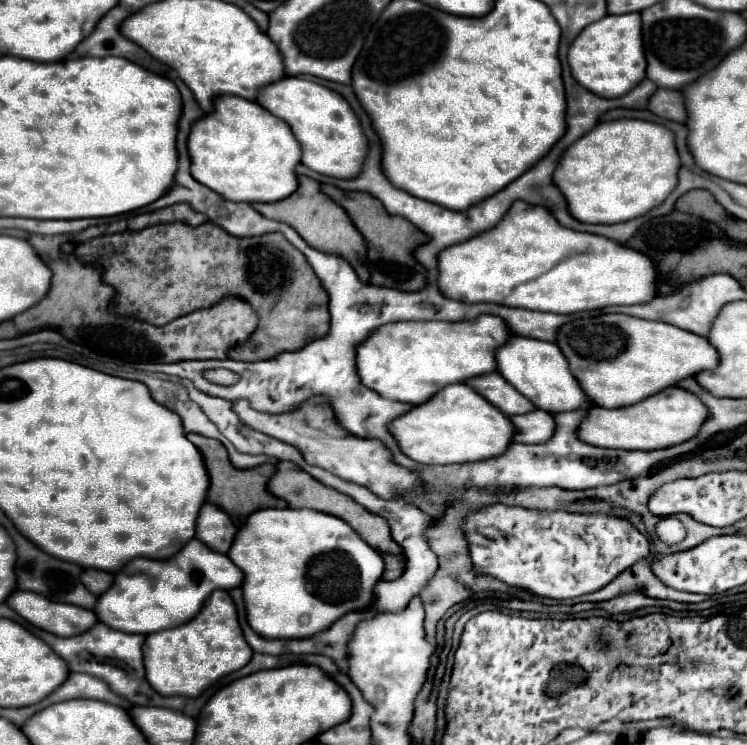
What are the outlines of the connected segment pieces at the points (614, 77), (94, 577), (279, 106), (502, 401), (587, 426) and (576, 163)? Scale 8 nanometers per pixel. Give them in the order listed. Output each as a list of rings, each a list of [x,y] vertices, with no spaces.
[[[639,13],[607,15],[585,27],[569,47],[569,67],[579,85],[599,97],[621,97],[645,79],[645,53],[641,49],[641,17]]]
[[[85,569],[81,573],[81,583],[93,593],[93,595],[101,595],[105,593],[105,589],[109,589],[109,585],[113,585],[113,575],[99,571],[99,569]]]
[[[285,77],[261,89],[257,103],[293,129],[303,147],[301,161],[309,169],[335,179],[355,179],[363,171],[363,163],[369,155],[369,143],[359,117],[337,91],[331,91],[315,81]]]
[[[489,373],[485,377],[473,377],[469,383],[477,393],[481,393],[489,403],[493,403],[497,409],[501,409],[505,415],[521,415],[521,413],[531,413],[537,409],[527,397],[517,393],[513,385],[509,385],[499,373]]]
[[[663,389],[661,393],[625,407],[625,409],[601,409],[593,407],[579,427],[581,441],[587,441],[595,447],[609,447],[609,449],[627,449],[627,451],[653,451],[653,449],[667,449],[673,445],[681,445],[693,439],[701,425],[707,421],[709,409],[705,409],[703,401],[681,389]]]
[[[641,119],[599,123],[575,141],[559,159],[555,183],[569,203],[569,211],[583,223],[625,223],[647,215],[677,187],[681,161],[671,129]]]

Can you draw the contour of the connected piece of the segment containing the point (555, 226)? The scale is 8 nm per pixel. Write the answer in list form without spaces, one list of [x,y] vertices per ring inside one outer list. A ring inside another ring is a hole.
[[[515,201],[509,215],[493,229],[439,253],[439,269],[439,287],[447,297],[461,303],[497,303],[505,307],[523,307],[563,315],[597,311],[611,305],[645,305],[657,297],[659,277],[657,265],[645,253],[601,235],[563,227],[547,207],[529,205],[525,201]]]

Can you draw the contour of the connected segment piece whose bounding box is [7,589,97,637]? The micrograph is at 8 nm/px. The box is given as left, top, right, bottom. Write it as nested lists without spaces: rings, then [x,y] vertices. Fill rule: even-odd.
[[[17,589],[9,595],[7,605],[31,625],[57,637],[75,637],[97,623],[97,615],[93,611],[69,603],[55,603],[47,597],[41,597],[39,593]]]

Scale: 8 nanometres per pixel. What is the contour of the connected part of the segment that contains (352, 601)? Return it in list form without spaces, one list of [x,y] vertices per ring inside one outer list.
[[[261,509],[247,517],[245,525],[227,553],[231,561],[245,573],[243,597],[247,607],[247,621],[255,633],[267,639],[307,639],[327,631],[335,619],[345,613],[369,609],[375,601],[375,585],[381,581],[385,561],[381,555],[365,545],[351,525],[339,517],[311,511],[311,509]]]

